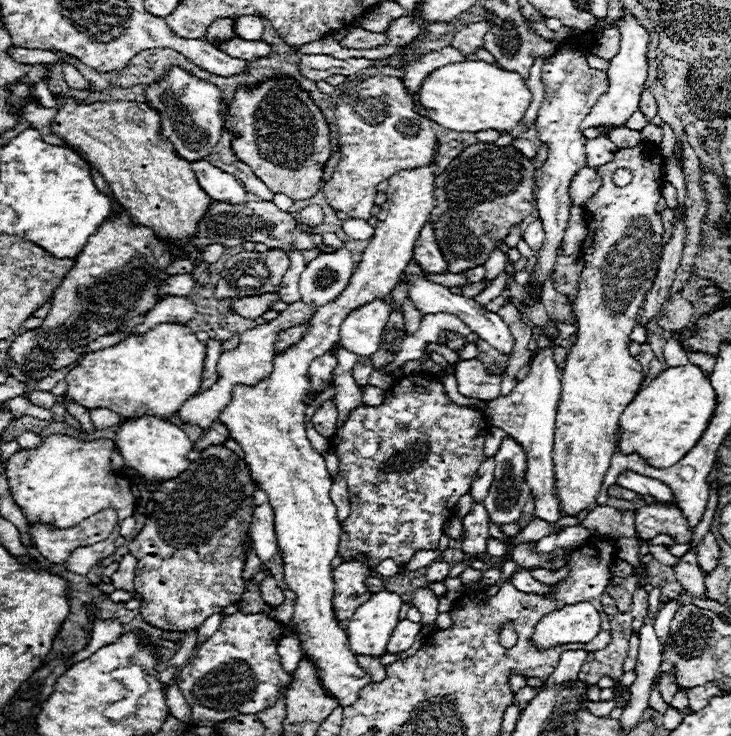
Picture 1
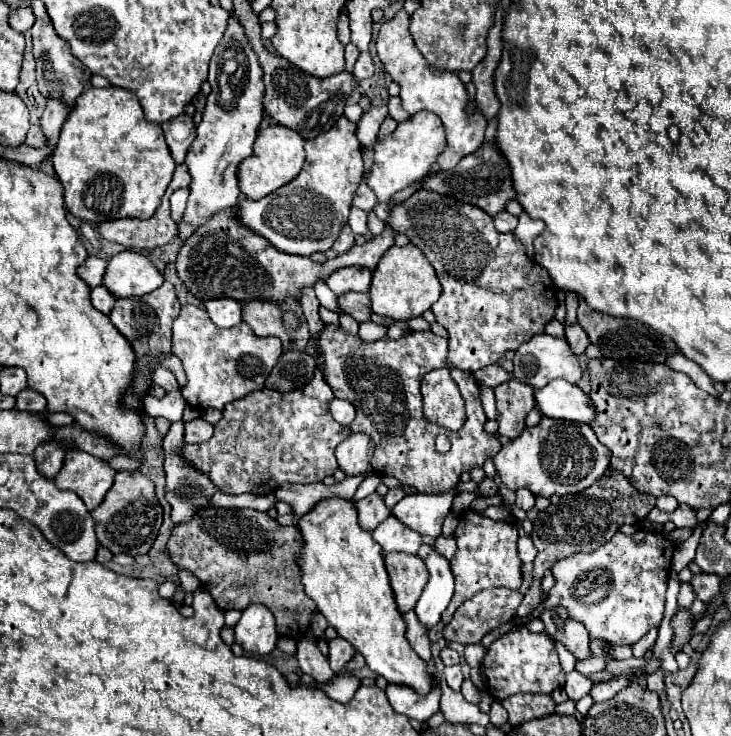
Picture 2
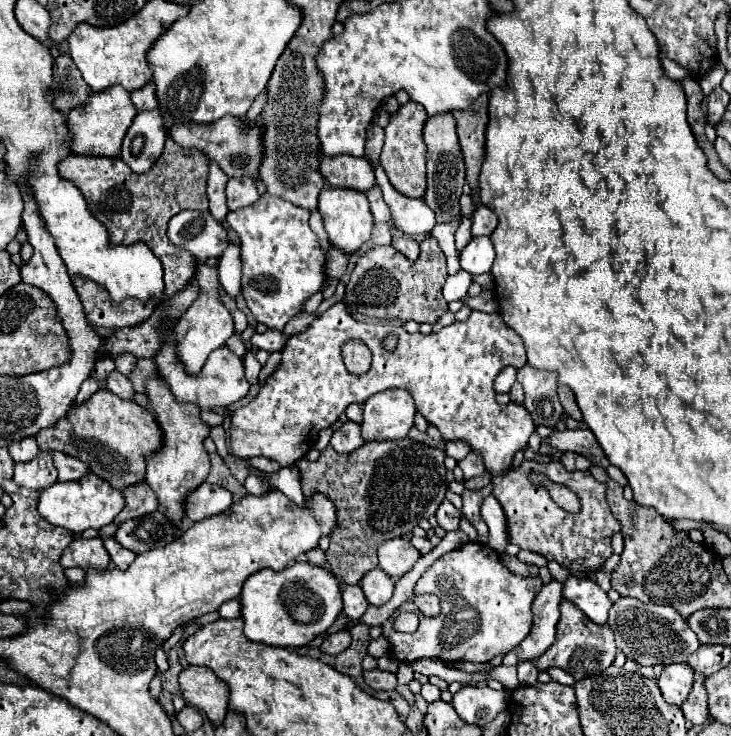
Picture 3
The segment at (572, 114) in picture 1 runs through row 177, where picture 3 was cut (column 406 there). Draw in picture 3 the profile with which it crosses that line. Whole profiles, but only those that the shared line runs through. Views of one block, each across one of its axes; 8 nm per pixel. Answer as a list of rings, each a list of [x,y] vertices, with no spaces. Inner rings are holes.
[[[392,538],[378,546],[378,562],[388,576],[404,576],[414,568],[420,556],[422,554],[410,544],[410,540],[404,538]]]

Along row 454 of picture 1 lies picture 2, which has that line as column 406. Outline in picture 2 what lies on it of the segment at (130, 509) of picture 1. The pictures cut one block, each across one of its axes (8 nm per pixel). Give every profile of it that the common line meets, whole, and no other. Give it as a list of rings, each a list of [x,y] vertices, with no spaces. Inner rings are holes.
[[[398,10],[392,20],[382,24],[378,40],[376,40],[378,56],[384,64],[384,70],[400,86],[400,98],[406,112],[418,114],[422,110],[428,110],[440,116],[444,124],[444,132],[446,132],[446,150],[438,156],[436,162],[442,170],[452,170],[460,158],[468,156],[484,142],[486,120],[478,110],[474,110],[474,114],[466,112],[466,104],[468,104],[466,88],[460,82],[458,74],[430,66],[426,58],[420,54],[420,50],[416,48],[408,32],[408,24],[410,24],[410,16],[406,14],[406,10]]]

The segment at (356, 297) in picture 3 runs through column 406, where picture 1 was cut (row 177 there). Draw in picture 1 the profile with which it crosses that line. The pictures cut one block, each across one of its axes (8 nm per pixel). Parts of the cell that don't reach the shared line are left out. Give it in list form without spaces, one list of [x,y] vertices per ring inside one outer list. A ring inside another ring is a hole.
[[[284,76],[284,82],[266,80],[256,88],[236,88],[234,98],[228,104],[228,112],[234,116],[232,120],[228,120],[228,128],[234,134],[232,152],[238,156],[238,160],[248,164],[252,172],[256,172],[256,176],[260,176],[260,180],[264,180],[264,184],[272,188],[272,192],[286,194],[292,200],[308,200],[320,190],[322,170],[332,152],[332,138],[328,122],[322,110],[314,104],[312,96],[306,90],[296,88],[296,82],[292,78],[286,78],[288,76]]]

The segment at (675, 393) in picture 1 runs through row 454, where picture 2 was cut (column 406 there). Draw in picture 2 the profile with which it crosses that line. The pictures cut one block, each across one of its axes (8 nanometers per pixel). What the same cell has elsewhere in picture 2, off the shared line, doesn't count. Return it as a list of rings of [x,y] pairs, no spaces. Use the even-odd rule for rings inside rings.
[[[326,498],[318,502],[308,514],[304,514],[298,522],[298,530],[302,534],[304,546],[300,548],[300,558],[296,564],[302,570],[302,584],[306,594],[316,602],[318,610],[324,614],[328,624],[338,632],[340,638],[348,640],[362,656],[366,658],[366,664],[380,676],[384,676],[390,684],[408,684],[416,692],[426,694],[432,688],[432,680],[426,674],[424,660],[418,658],[414,650],[410,650],[408,640],[404,636],[404,620],[398,614],[398,608],[394,604],[394,594],[388,582],[388,574],[384,568],[384,556],[382,548],[372,540],[372,534],[360,528],[358,524],[358,512],[354,508],[352,500],[344,498]]]

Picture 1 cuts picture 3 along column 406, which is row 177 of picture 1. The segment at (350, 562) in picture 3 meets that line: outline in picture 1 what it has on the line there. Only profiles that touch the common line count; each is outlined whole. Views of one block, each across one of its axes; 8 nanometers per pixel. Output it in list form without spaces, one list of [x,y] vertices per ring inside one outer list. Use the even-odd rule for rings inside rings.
[[[472,144],[434,182],[434,210],[430,222],[448,262],[446,272],[466,272],[488,260],[498,240],[504,240],[512,224],[532,214],[534,164],[512,146]]]

